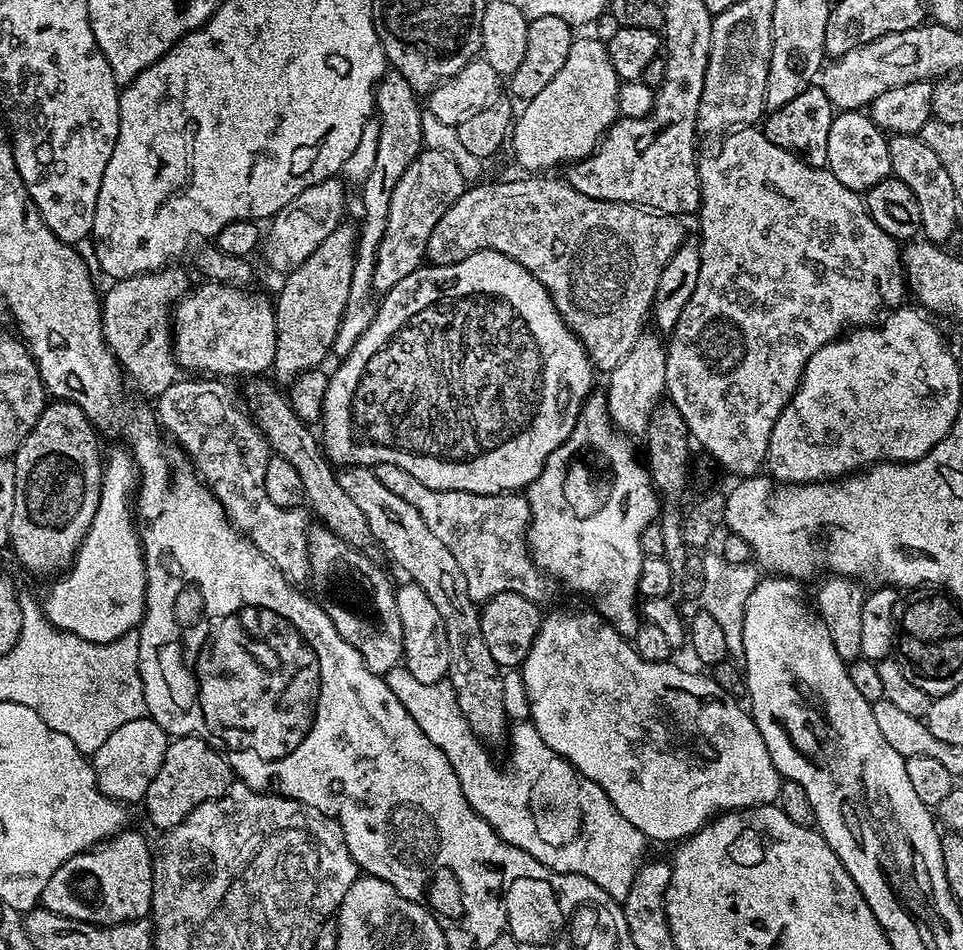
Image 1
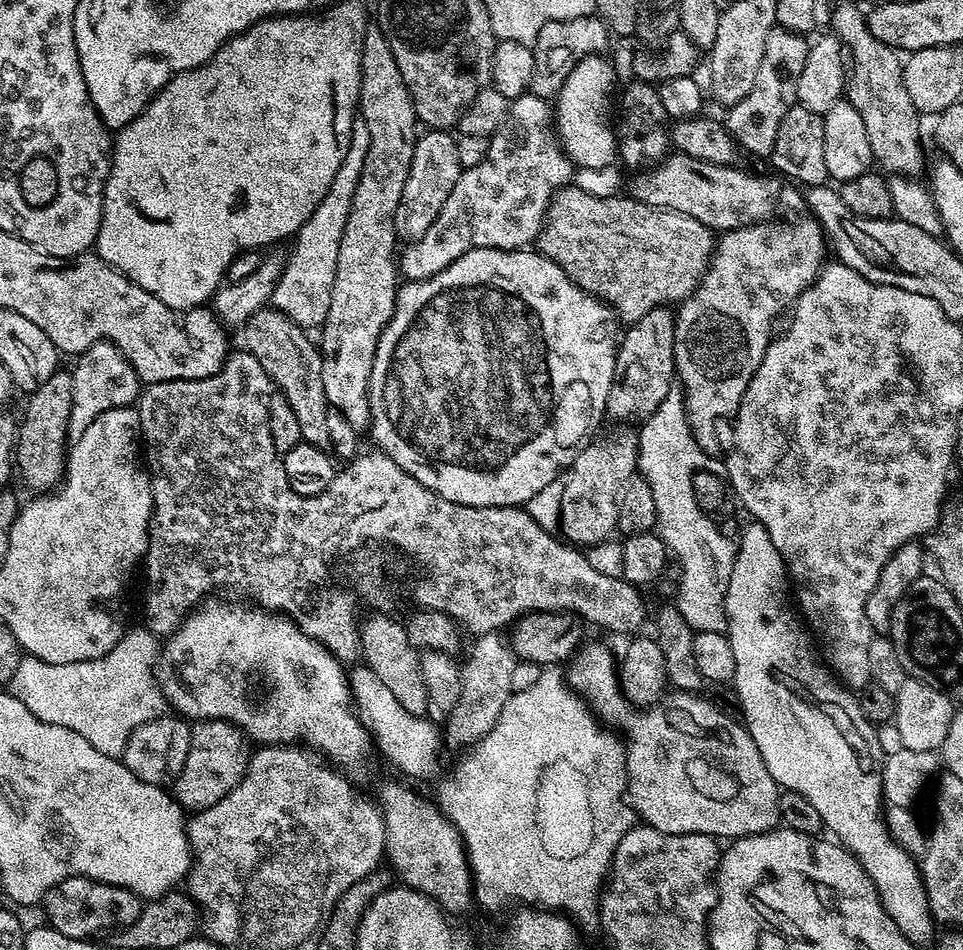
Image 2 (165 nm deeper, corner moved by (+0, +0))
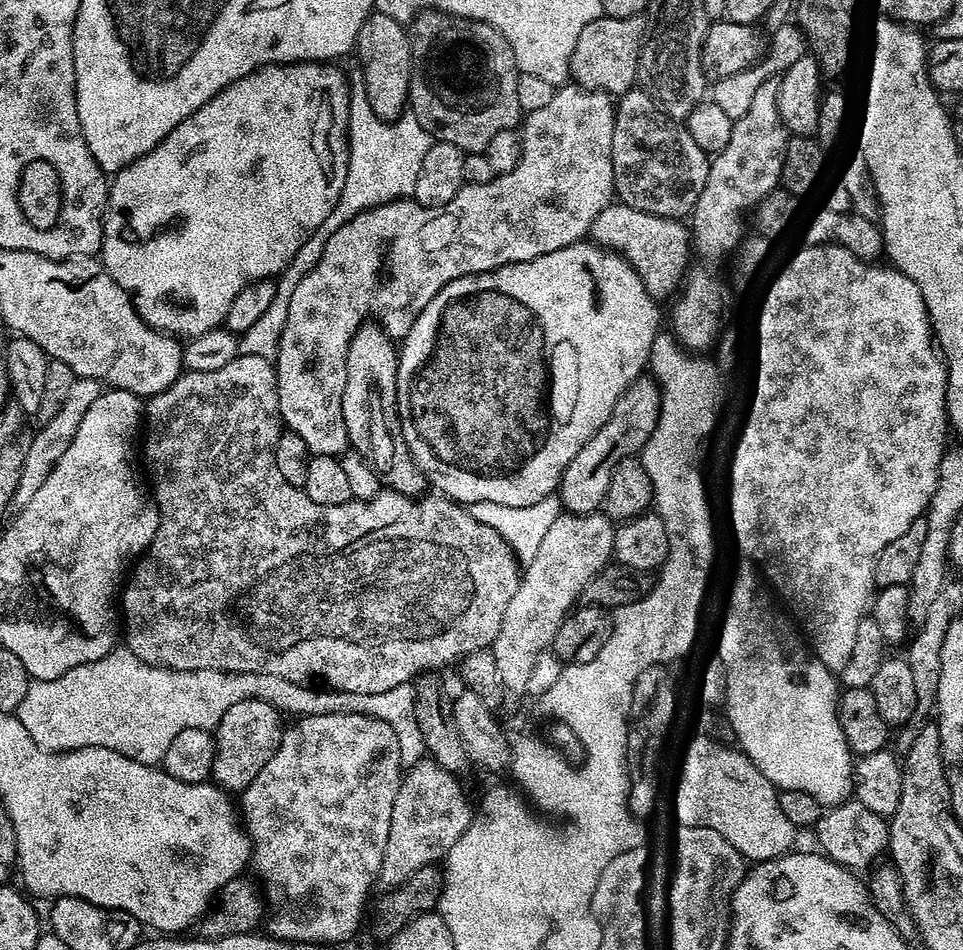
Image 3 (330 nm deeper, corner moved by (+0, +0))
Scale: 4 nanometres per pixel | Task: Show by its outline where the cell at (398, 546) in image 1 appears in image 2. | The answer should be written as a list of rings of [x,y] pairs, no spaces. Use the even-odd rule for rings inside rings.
[[[271,306],[257,310],[245,321],[242,333],[243,347],[251,356],[258,358],[258,363],[272,379],[279,395],[284,396],[294,409],[303,443],[327,449],[330,445],[330,405],[326,389],[322,386],[322,358],[317,341],[313,337],[311,340],[305,329]]]

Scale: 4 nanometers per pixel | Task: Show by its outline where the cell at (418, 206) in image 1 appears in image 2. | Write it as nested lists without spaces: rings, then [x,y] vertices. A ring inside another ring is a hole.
[[[428,130],[417,139],[410,178],[406,178],[406,190],[402,190],[402,202],[398,202],[398,214],[394,214],[396,234],[401,241],[417,240],[430,230],[446,198],[450,198],[450,190],[454,190],[454,182],[458,182],[462,169],[458,162],[457,137],[452,135],[448,130]]]

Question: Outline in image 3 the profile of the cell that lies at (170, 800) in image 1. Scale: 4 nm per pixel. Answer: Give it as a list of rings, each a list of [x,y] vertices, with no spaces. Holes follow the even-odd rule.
[[[253,698],[234,702],[214,729],[216,742],[216,757],[212,766],[211,779],[219,787],[230,794],[239,794],[258,778],[262,766],[274,758],[274,750],[278,750],[280,739],[284,733],[282,727],[282,713],[277,710],[270,700]]]

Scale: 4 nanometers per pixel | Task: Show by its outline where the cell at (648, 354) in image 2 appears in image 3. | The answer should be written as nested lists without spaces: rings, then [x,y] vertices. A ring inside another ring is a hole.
[[[641,374],[614,402],[610,418],[570,458],[558,485],[558,497],[564,512],[595,512],[604,503],[606,486],[610,482],[610,470],[627,456],[636,456],[650,438],[660,413],[660,390],[651,375]]]

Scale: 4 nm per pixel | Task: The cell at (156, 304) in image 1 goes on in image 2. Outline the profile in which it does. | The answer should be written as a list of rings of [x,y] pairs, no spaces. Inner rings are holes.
[[[100,340],[85,352],[79,353],[75,360],[76,365],[71,365],[70,368],[72,405],[68,423],[68,440],[72,442],[82,438],[86,426],[90,426],[90,422],[94,422],[94,418],[106,414],[106,410],[135,405],[142,392],[142,382],[136,377],[136,372],[130,366],[130,362],[109,340]]]

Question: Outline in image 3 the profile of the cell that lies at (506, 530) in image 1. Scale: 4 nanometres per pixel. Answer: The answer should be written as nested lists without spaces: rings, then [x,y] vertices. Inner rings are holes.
[[[237,354],[232,361],[228,362],[220,370],[209,370],[205,373],[185,371],[166,390],[162,390],[157,396],[147,397],[146,400],[146,427],[143,429],[144,436],[144,460],[148,463],[148,472],[152,475],[150,480],[150,491],[156,501],[156,509],[160,512],[158,530],[150,542],[150,546],[135,561],[136,569],[127,577],[122,588],[122,595],[118,604],[122,609],[122,640],[136,657],[142,662],[158,668],[172,668],[175,672],[197,672],[198,670],[218,670],[219,672],[257,672],[263,676],[281,676],[286,678],[289,684],[303,684],[305,686],[323,686],[328,690],[338,692],[353,692],[354,694],[382,694],[382,690],[394,690],[394,686],[407,684],[417,674],[423,674],[429,670],[441,670],[447,664],[455,665],[458,661],[468,656],[471,652],[483,652],[491,649],[494,638],[498,634],[498,626],[502,622],[502,614],[506,614],[506,606],[510,598],[514,598],[514,590],[518,590],[521,569],[515,553],[490,526],[478,522],[477,518],[471,516],[467,507],[461,506],[454,500],[449,500],[439,494],[425,494],[419,498],[403,496],[397,492],[381,490],[369,500],[347,500],[338,506],[322,506],[314,502],[304,492],[303,488],[290,486],[282,474],[278,474],[278,466],[272,461],[272,450],[276,439],[282,431],[280,419],[280,407],[278,406],[278,394],[276,393],[276,370],[273,361],[267,356],[241,356]]]

